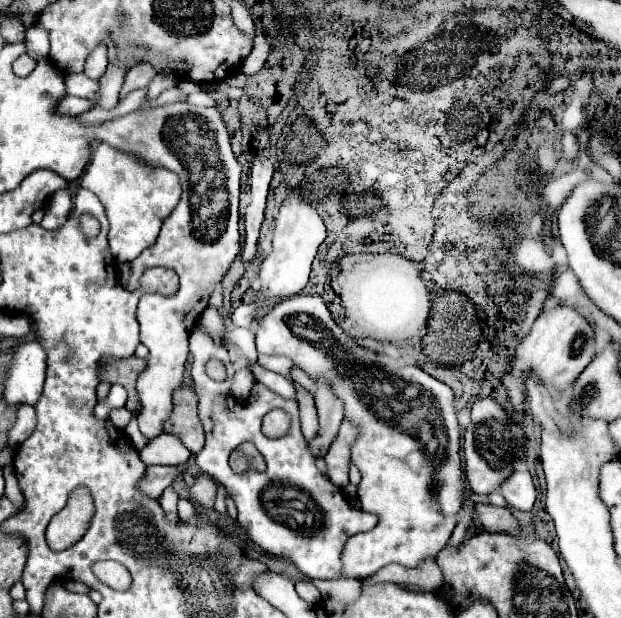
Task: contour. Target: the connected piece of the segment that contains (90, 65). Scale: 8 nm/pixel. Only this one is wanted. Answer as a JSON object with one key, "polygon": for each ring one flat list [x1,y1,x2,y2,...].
{"polygon":[[101,45,89,55,85,65,85,75,91,79,99,79,105,73,105,69,107,69,107,49]]}

